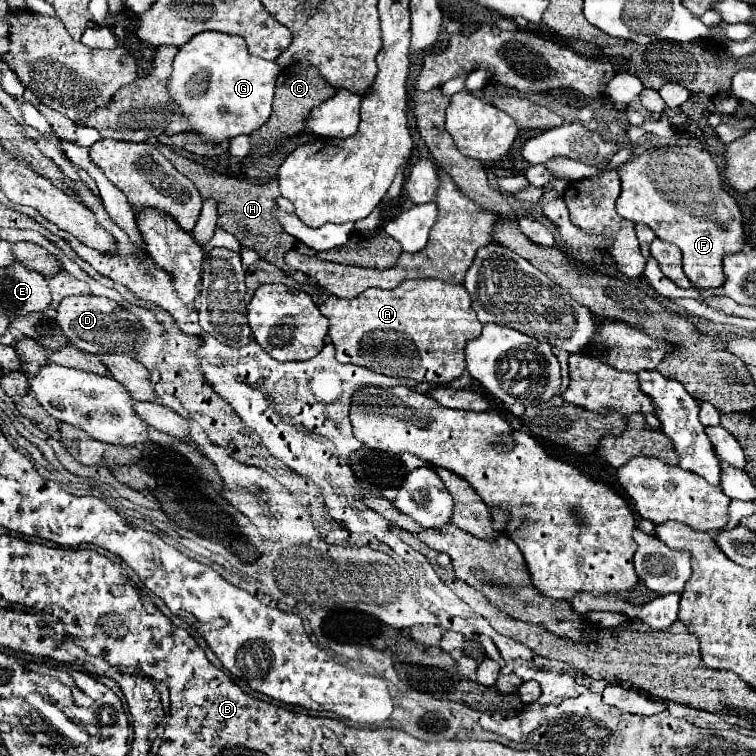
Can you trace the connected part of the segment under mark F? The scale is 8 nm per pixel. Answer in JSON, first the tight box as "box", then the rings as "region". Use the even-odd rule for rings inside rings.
{"box":[617,147,745,289],"region":[[[659,147],[619,165],[617,171],[621,175],[621,195],[617,199],[619,215],[633,223],[649,225],[659,239],[677,245],[683,251],[685,275],[695,289],[721,287],[725,283],[723,257],[745,249],[745,231],[741,211],[735,199],[723,189],[723,179],[713,157],[697,147]]]}

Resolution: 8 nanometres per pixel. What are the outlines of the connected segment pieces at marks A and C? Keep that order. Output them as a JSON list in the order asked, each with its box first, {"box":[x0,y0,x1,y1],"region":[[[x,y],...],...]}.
[{"box":[319,279,483,385],"region":[[[413,279],[403,281],[395,289],[367,289],[355,299],[339,299],[327,295],[319,305],[319,311],[329,319],[329,337],[335,345],[337,359],[341,363],[355,363],[369,367],[371,371],[385,375],[411,377],[421,383],[445,385],[465,371],[465,343],[473,337],[479,337],[483,323],[475,319],[471,299],[467,299],[467,289],[461,283],[447,283],[437,279]]]},{"box":[251,63,337,147],"region":[[[293,63],[289,67],[285,67],[281,71],[281,75],[277,77],[277,89],[275,89],[275,99],[273,99],[273,113],[269,117],[269,121],[255,131],[255,135],[251,135],[251,147],[259,147],[259,143],[267,141],[267,139],[277,139],[283,135],[295,135],[301,131],[303,119],[309,115],[309,111],[313,107],[317,107],[319,103],[323,103],[325,99],[329,99],[331,95],[335,95],[337,89],[327,85],[327,81],[319,75],[319,69],[315,65],[309,63]]]}]

